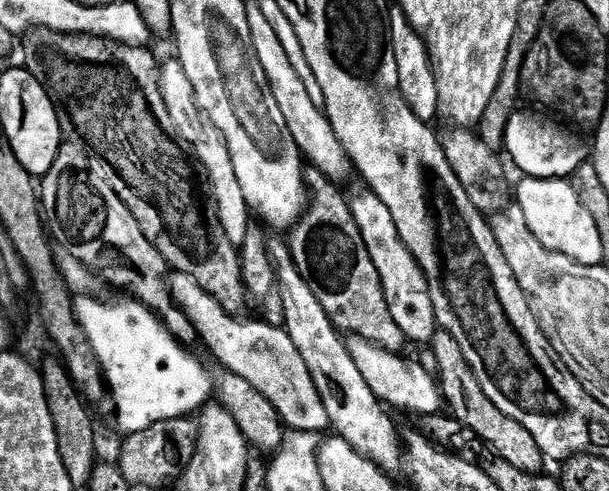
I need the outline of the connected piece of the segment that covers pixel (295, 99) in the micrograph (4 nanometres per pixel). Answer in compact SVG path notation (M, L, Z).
M268 19L262 20L260 25L258 23L258 45L259 41L258 58L267 72L266 77L269 81L268 88L271 90L271 98L276 101L281 111L280 117L288 129L287 138L296 143L301 156L311 166L317 167L327 179L341 181L340 179L346 178L348 174L351 176L354 168L348 159L346 149L342 149L342 141L338 141L330 121L324 115L321 104L314 98L305 76L303 74L300 76L296 72L296 67L292 64L292 59L288 56L288 51L284 48L284 43L280 40L275 25Z

